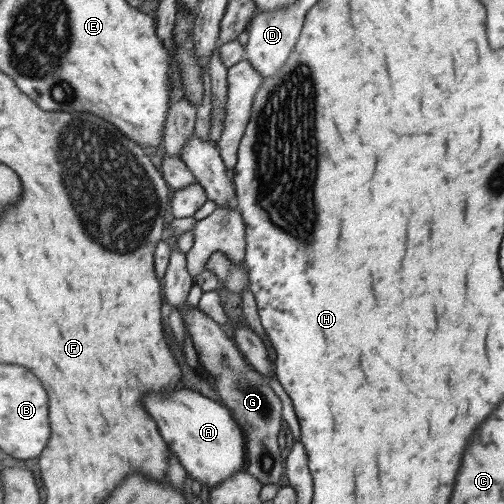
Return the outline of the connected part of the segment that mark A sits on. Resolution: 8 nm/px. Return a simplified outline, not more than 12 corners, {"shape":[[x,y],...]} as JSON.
{"shape":[[182,384],[143,404],[207,490],[244,470],[225,406]]}

